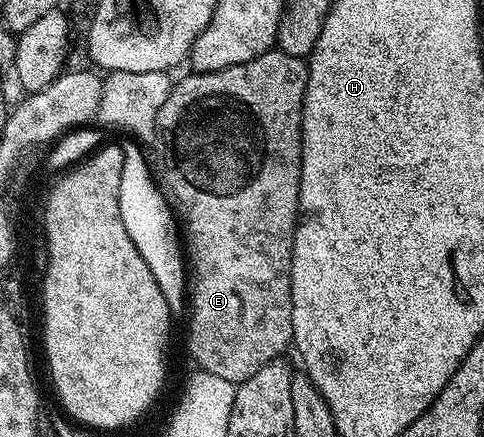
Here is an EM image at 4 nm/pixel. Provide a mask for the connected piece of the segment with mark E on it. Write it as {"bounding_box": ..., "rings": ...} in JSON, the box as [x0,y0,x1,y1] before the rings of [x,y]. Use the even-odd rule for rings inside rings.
{"bounding_box":[151,49,309,385],"rings":[[[274,49],[274,50],[271,50],[271,51],[268,51],[268,52],[267,52],[267,53],[263,53],[263,54],[262,54],[262,55],[260,55],[260,56],[259,56],[259,57],[255,57],[255,58],[254,58],[254,59],[252,59],[252,60],[251,60],[251,61],[243,61],[243,65],[231,65],[231,66],[230,66],[230,67],[228,67],[228,68],[227,68],[227,69],[219,69],[219,70],[218,70],[218,71],[199,71],[199,72],[196,72],[196,73],[189,73],[189,76],[187,76],[187,77],[186,77],[186,79],[181,79],[181,80],[180,80],[180,79],[179,79],[179,78],[178,78],[178,79],[177,79],[177,80],[176,80],[176,82],[174,82],[174,85],[173,85],[173,88],[172,88],[172,89],[171,89],[171,93],[170,93],[170,94],[169,94],[169,96],[168,96],[168,97],[167,97],[167,101],[163,101],[163,109],[159,109],[159,117],[158,117],[158,118],[157,118],[157,133],[156,133],[156,136],[155,136],[155,142],[154,142],[154,143],[153,143],[153,144],[152,144],[152,146],[153,146],[153,145],[154,145],[154,147],[153,147],[153,157],[152,157],[152,153],[151,153],[151,170],[152,170],[152,178],[153,178],[153,180],[154,180],[154,182],[155,182],[155,183],[156,183],[156,185],[157,185],[157,187],[158,187],[158,189],[159,189],[159,190],[160,190],[160,191],[161,191],[161,193],[162,193],[162,197],[163,197],[163,198],[165,198],[165,199],[166,199],[166,201],[167,201],[167,202],[168,202],[168,203],[169,203],[169,207],[170,207],[170,209],[171,209],[171,210],[172,210],[172,211],[173,211],[173,214],[174,214],[174,216],[175,216],[175,218],[176,218],[176,222],[177,222],[177,223],[178,223],[178,224],[179,224],[179,231],[180,231],[180,234],[181,234],[181,235],[182,235],[182,236],[183,236],[183,243],[184,243],[184,247],[183,247],[183,251],[184,251],[184,254],[185,254],[185,255],[186,255],[186,256],[187,256],[187,283],[188,283],[188,287],[187,287],[187,316],[188,316],[188,315],[189,315],[189,351],[190,351],[190,353],[191,353],[191,354],[193,354],[193,359],[194,359],[194,361],[195,361],[195,362],[197,362],[197,364],[196,364],[196,366],[197,366],[197,367],[198,367],[198,368],[200,368],[200,370],[202,370],[202,371],[206,371],[206,372],[207,372],[207,373],[215,373],[215,377],[223,377],[223,378],[224,378],[224,379],[226,379],[226,380],[227,380],[227,381],[231,381],[231,382],[232,382],[232,383],[234,383],[234,385],[236,385],[236,384],[239,384],[239,383],[242,383],[242,382],[243,382],[243,381],[247,381],[247,377],[251,377],[251,376],[252,376],[252,375],[254,375],[254,374],[255,374],[255,373],[259,373],[259,369],[263,369],[263,365],[267,365],[267,364],[268,364],[268,363],[269,363],[269,362],[270,362],[270,361],[272,361],[272,360],[273,360],[273,359],[279,359],[279,358],[282,358],[282,356],[284,356],[284,355],[285,355],[285,354],[286,354],[286,353],[285,353],[285,352],[284,352],[284,351],[285,351],[285,350],[287,350],[287,349],[288,349],[288,350],[290,350],[290,347],[291,347],[291,344],[292,344],[292,342],[293,342],[293,306],[292,306],[292,305],[291,305],[291,265],[292,265],[292,264],[293,264],[293,238],[294,238],[294,237],[295,237],[295,233],[296,233],[296,232],[297,232],[297,220],[298,220],[298,218],[299,218],[299,212],[300,212],[300,209],[301,209],[301,114],[302,114],[302,113],[303,113],[303,101],[304,101],[304,100],[305,100],[305,86],[306,86],[306,85],[307,85],[307,73],[308,73],[308,72],[309,72],[309,69],[308,69],[308,66],[307,66],[307,63],[306,63],[306,60],[305,60],[305,59],[300,59],[300,58],[299,58],[299,57],[291,57],[291,53],[283,53],[283,52],[282,52],[282,51],[278,51],[278,50],[276,50],[276,49]]]}

